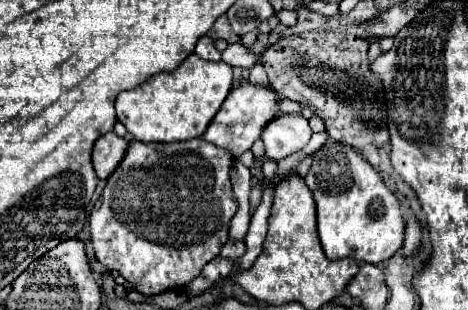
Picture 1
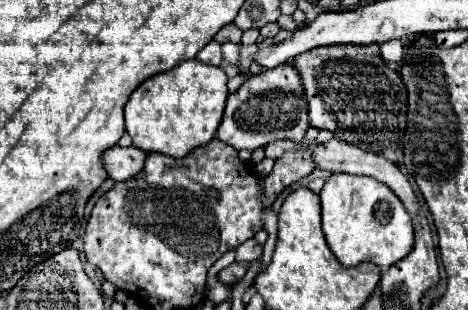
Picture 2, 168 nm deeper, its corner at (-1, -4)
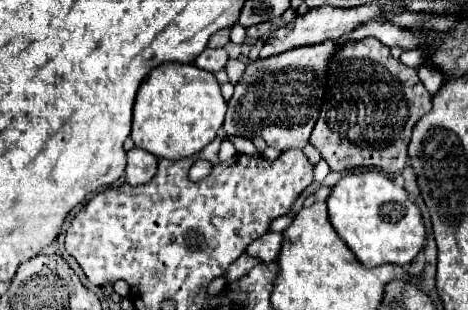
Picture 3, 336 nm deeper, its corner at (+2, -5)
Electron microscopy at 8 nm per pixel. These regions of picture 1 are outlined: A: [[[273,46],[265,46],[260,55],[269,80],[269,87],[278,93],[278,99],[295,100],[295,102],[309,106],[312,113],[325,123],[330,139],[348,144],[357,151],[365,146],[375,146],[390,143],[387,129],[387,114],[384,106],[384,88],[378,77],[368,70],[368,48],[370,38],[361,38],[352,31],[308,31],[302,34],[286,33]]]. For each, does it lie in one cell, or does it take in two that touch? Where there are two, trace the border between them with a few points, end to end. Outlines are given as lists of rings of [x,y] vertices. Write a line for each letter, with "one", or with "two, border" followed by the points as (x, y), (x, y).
A: one

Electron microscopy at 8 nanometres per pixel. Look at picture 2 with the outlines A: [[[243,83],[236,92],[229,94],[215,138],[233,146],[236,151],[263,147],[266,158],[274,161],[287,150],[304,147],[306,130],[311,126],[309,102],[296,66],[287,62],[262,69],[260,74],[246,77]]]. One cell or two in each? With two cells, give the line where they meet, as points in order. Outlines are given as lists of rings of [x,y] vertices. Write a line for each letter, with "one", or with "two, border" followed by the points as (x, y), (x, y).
A: two, border (303, 142), (276, 140), (262, 146)

